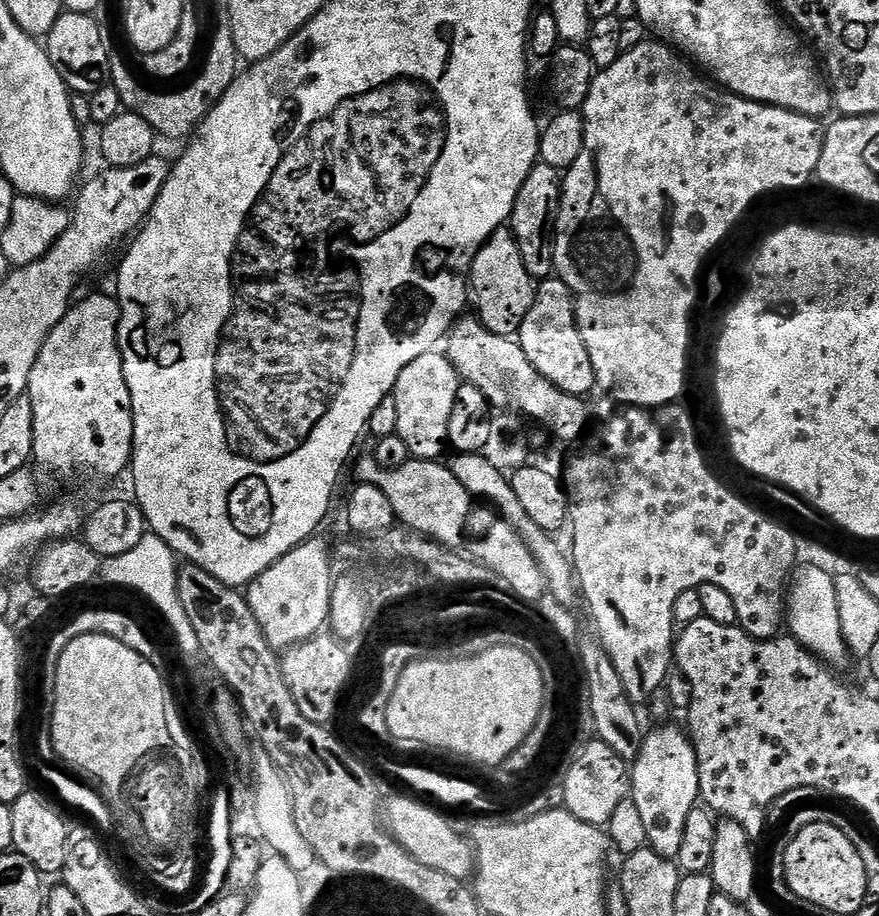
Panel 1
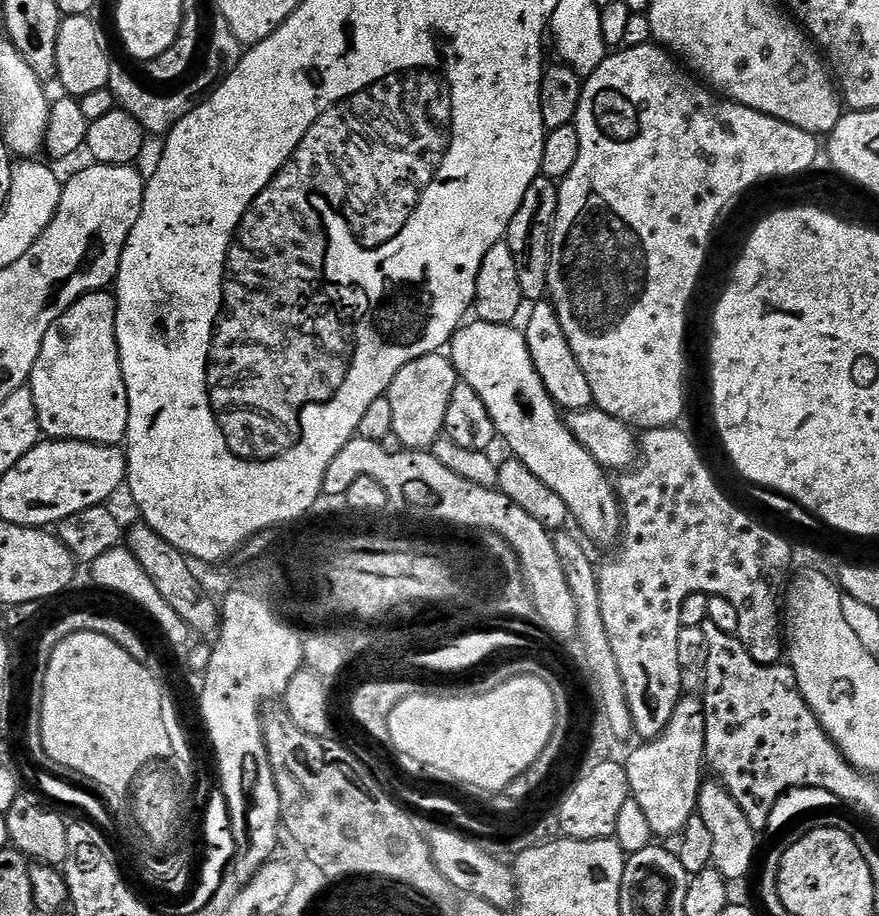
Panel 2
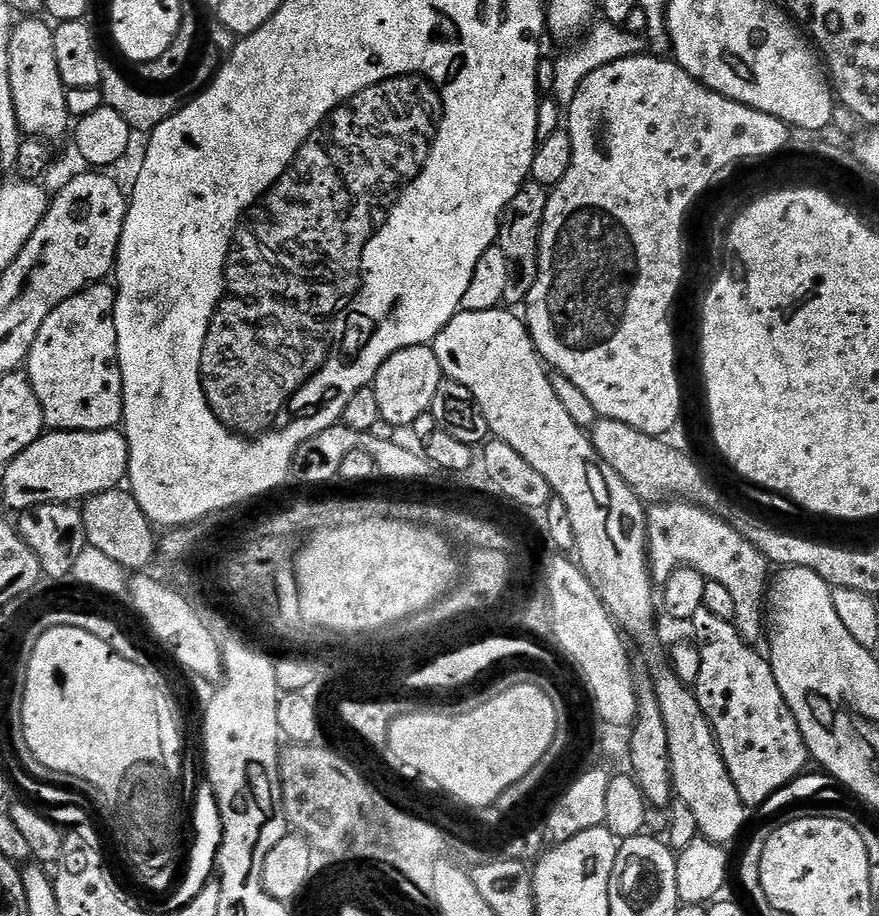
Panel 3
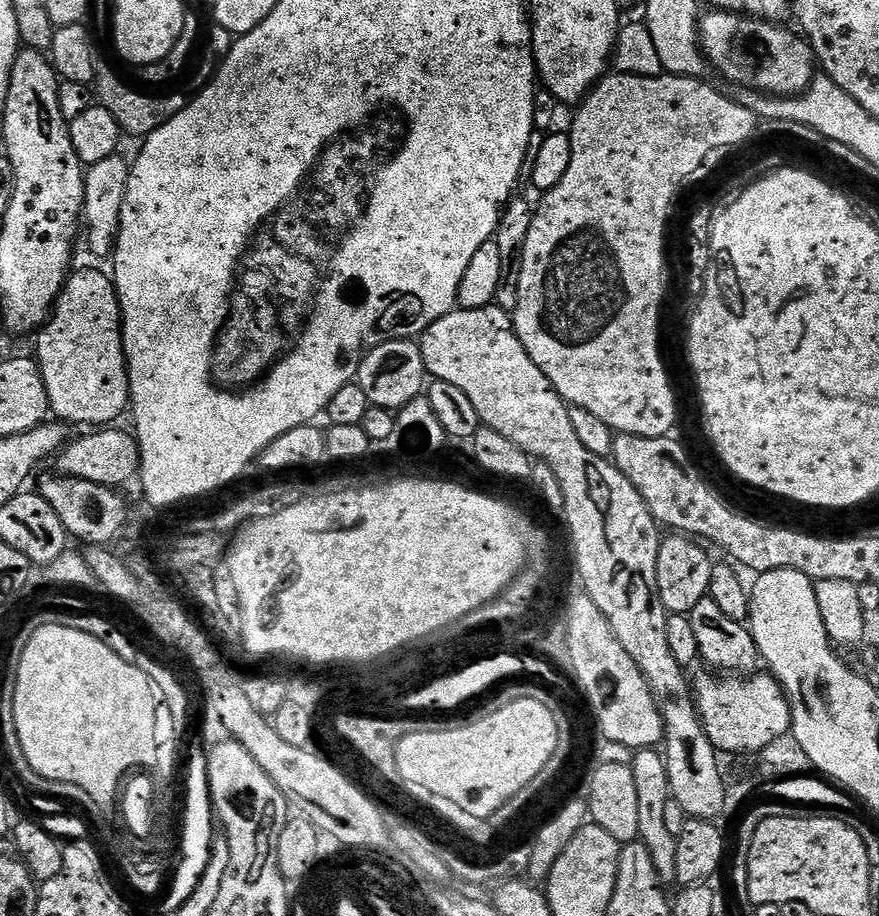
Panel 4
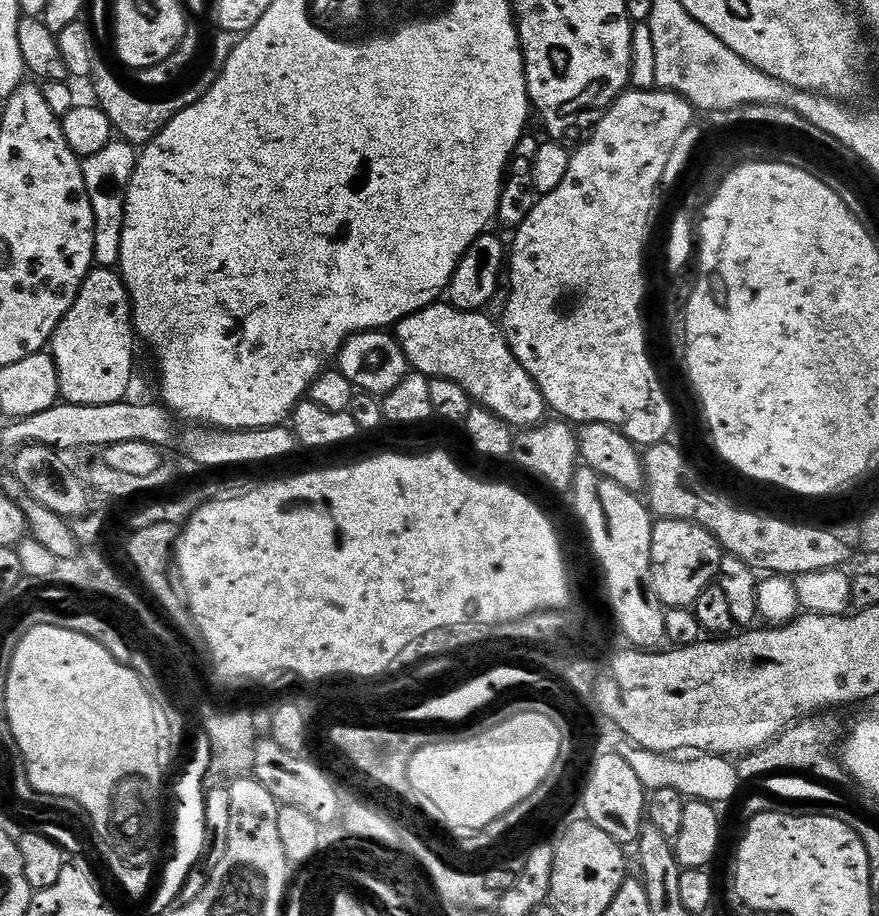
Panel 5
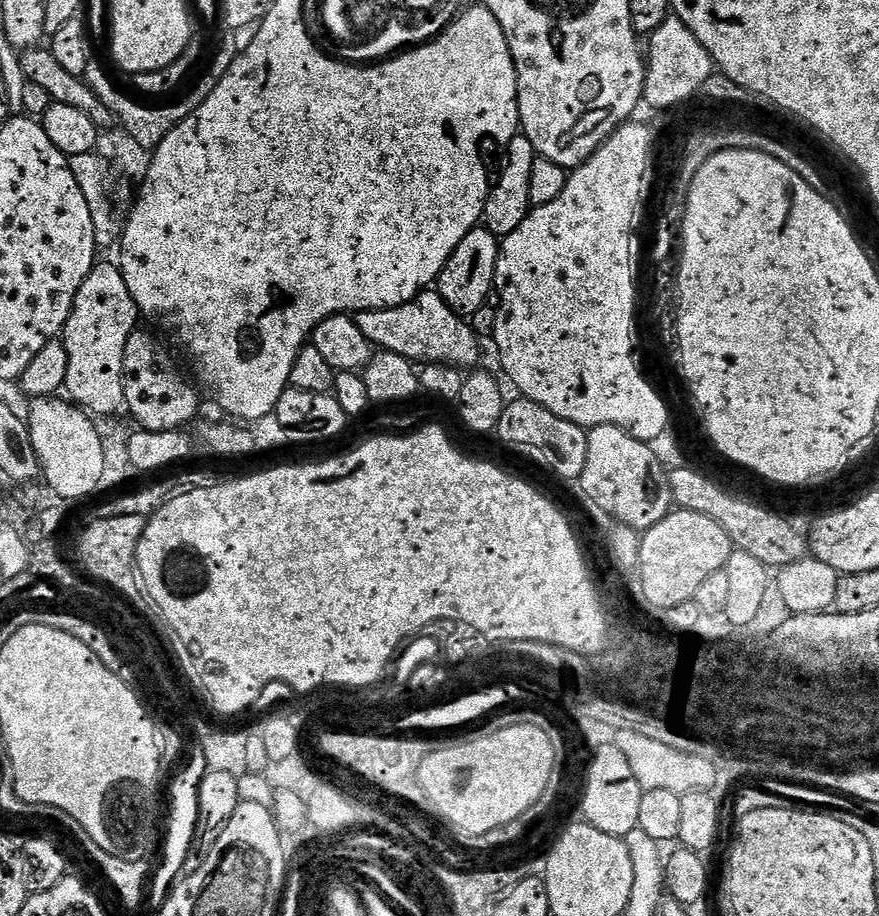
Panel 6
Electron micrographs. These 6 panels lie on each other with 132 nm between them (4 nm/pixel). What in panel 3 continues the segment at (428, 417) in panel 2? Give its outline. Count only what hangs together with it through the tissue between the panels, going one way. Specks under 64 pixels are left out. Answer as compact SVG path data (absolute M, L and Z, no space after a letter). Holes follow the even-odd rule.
M410 346L406 350L398 350L398 354L390 354L386 362L372 379L371 387L378 398L380 418L390 422L397 430L411 429L412 423L422 414L432 411L434 394L438 391L442 373L438 366L438 358L431 346Z

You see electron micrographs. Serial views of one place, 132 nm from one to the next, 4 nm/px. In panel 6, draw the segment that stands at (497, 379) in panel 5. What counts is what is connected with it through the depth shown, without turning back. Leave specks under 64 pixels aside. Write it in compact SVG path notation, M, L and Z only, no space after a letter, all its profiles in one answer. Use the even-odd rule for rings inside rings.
M425 290L415 300L393 308L379 308L355 313L358 330L377 349L402 354L402 358L417 365L451 364L461 370L472 370L480 360L481 337L476 335L471 323L459 316L435 290Z

